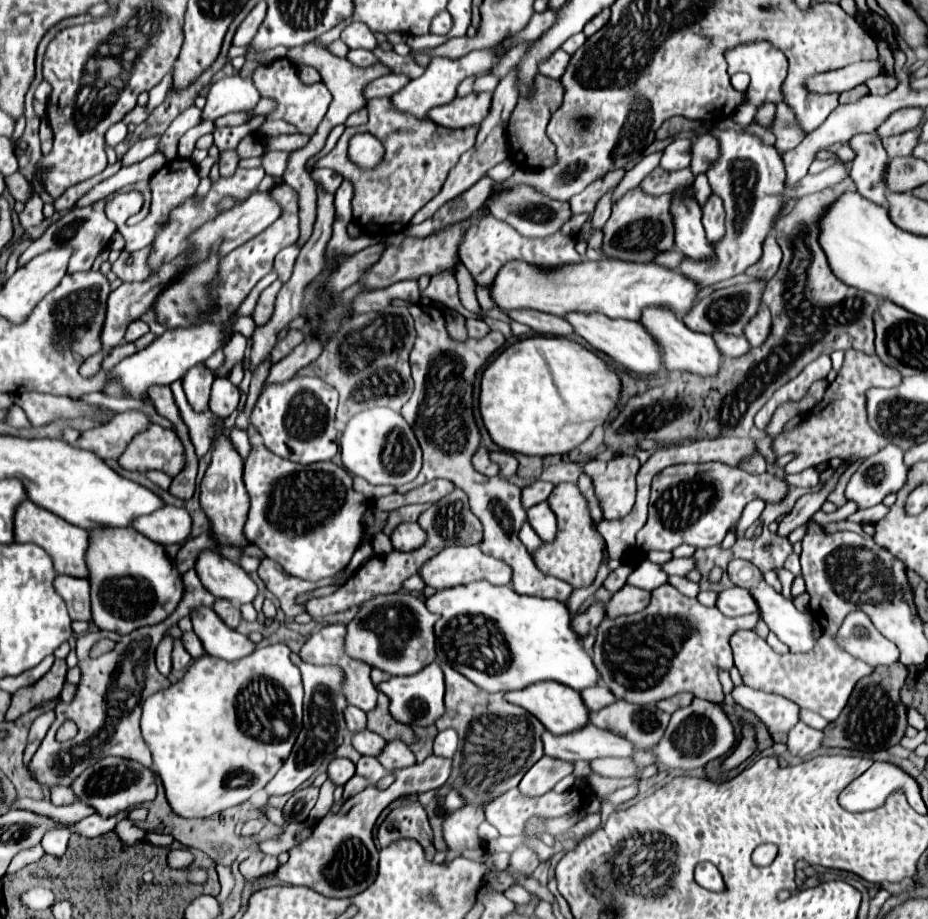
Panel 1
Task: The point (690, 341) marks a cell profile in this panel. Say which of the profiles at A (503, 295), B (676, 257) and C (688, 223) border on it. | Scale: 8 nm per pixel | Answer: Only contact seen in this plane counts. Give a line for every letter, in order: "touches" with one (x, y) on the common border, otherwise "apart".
A: touches (660, 308)
B: apart
C: apart

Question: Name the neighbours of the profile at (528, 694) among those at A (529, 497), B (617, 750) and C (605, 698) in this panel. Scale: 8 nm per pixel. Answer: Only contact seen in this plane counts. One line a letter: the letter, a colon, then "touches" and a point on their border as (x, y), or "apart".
A: apart
B: touches (567, 734)
C: touches (585, 702)

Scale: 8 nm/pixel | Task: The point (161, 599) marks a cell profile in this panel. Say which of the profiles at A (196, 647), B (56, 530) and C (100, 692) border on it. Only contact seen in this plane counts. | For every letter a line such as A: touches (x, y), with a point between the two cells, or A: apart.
A: apart
B: touches (86, 554)
C: touches (154, 624)

